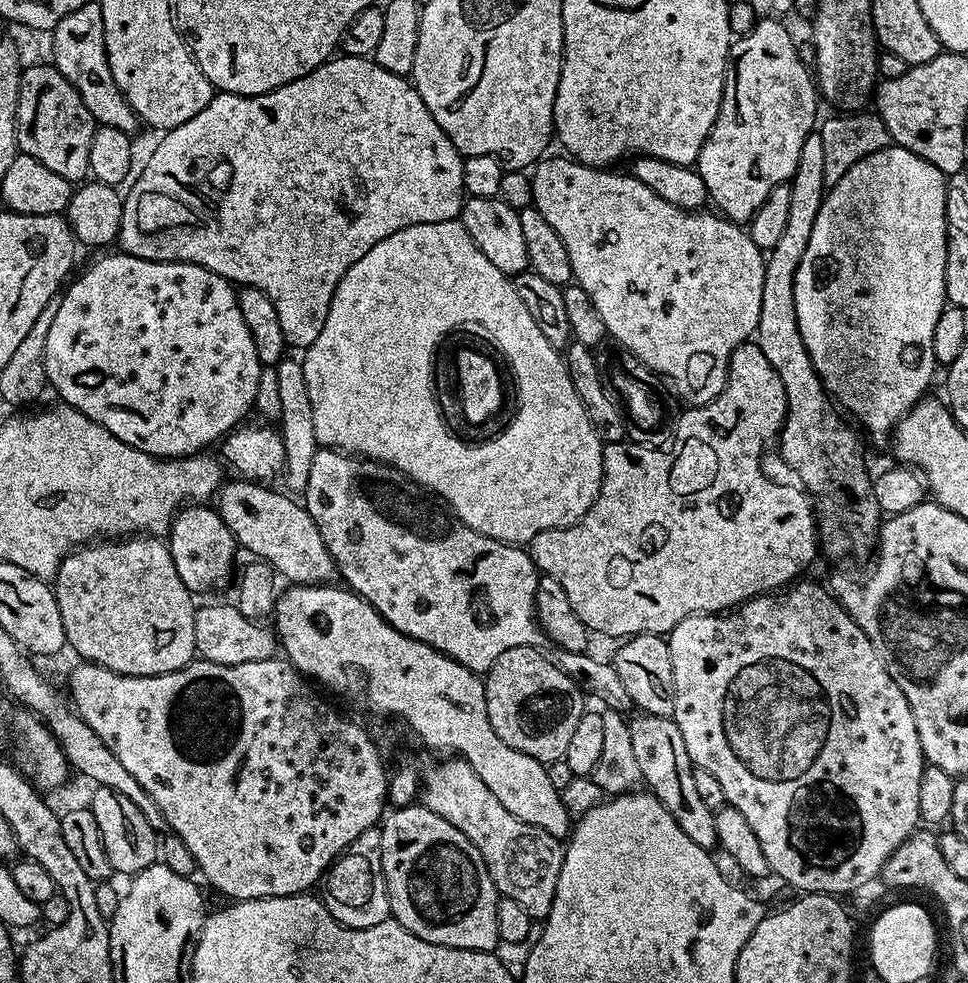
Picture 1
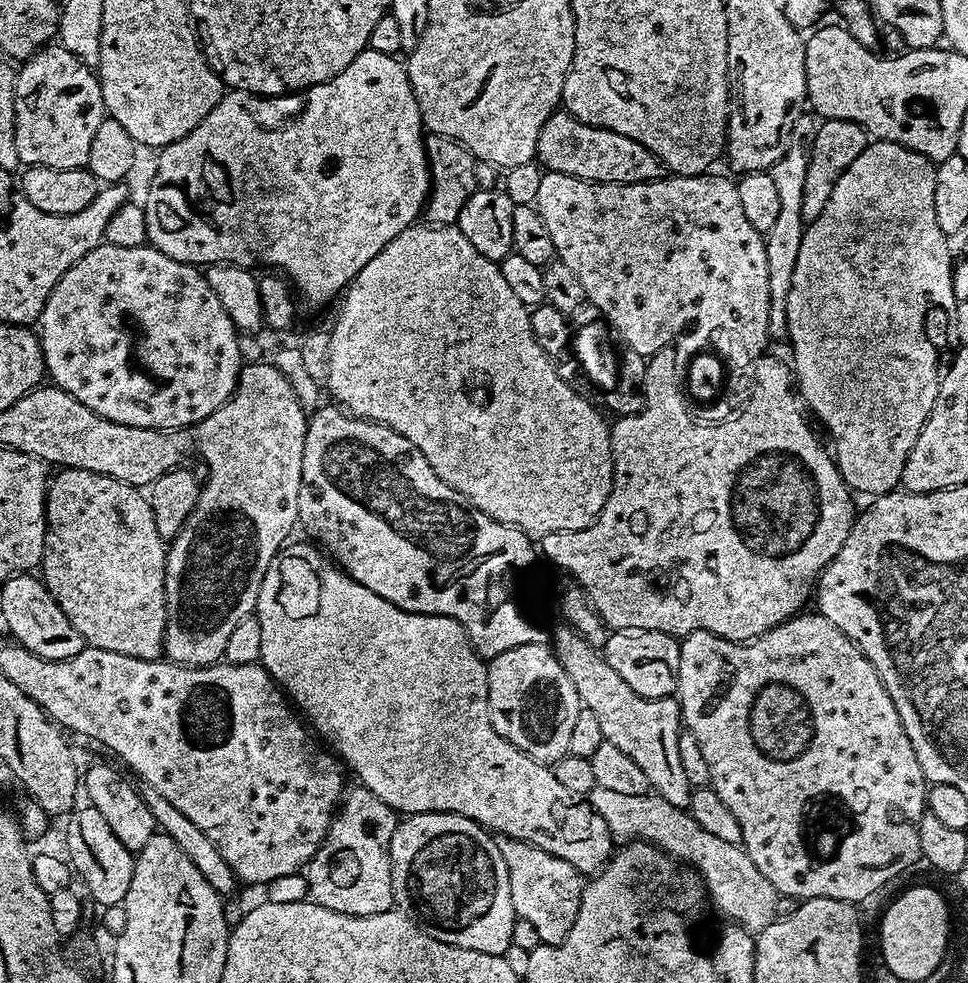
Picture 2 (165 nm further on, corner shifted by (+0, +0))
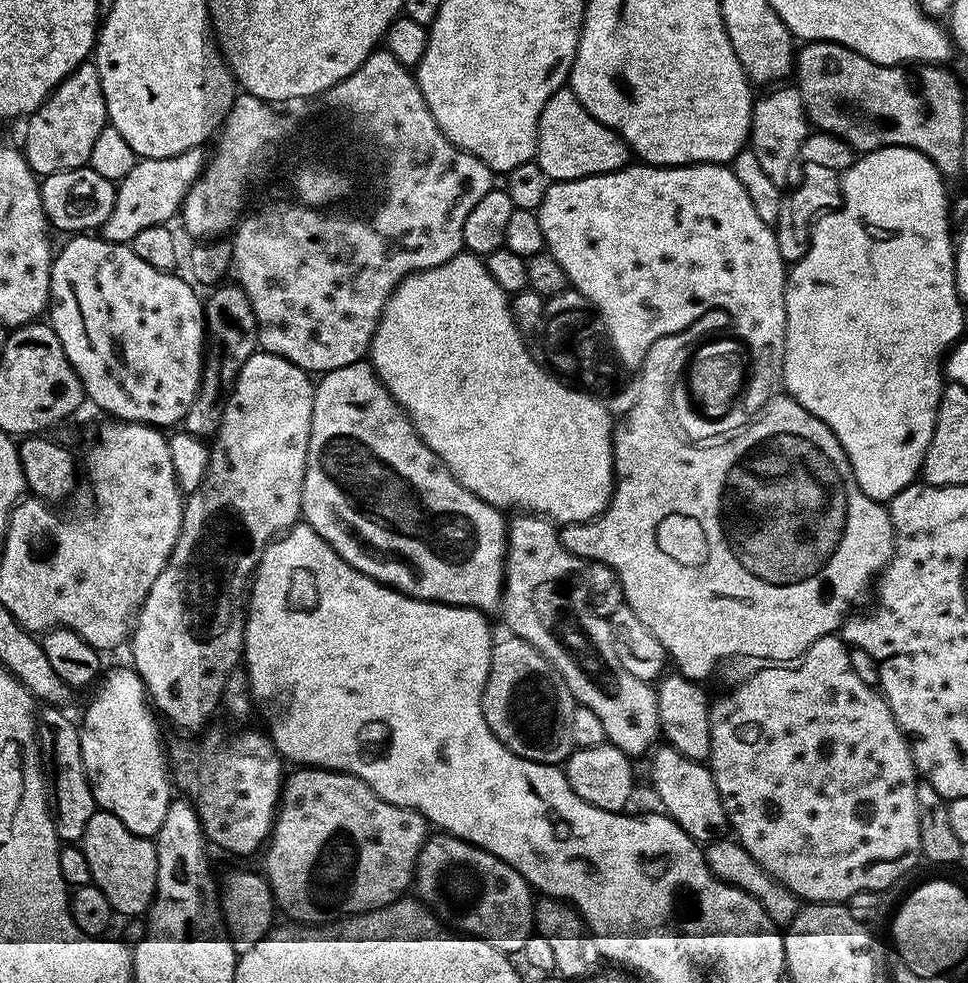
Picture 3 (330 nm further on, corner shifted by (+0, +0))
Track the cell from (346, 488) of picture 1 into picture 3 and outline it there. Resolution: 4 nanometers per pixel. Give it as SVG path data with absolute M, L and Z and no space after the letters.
M363 359L350 366L342 366L333 372L323 373L314 388L312 411L308 465L304 475L300 507L303 523L309 524L351 568L366 574L371 580L377 580L387 588L395 588L396 591L404 592L419 600L433 600L439 604L476 608L485 614L495 613L499 609L500 598L504 595L504 558L508 554L508 526L505 513L499 508L491 508L486 501L478 498L470 490L466 490L454 479L447 466L436 457L434 450L430 450L430 446L422 442L407 412L388 393L388 387L376 375L371 363Z

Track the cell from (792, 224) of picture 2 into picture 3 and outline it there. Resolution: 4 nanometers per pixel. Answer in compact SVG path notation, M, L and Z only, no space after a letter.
M784 82L767 89L765 96L757 95L752 105L752 131L750 150L758 158L762 171L771 178L774 186L783 189L788 179L793 179L800 164L802 142L810 134L808 111L802 102L799 87Z

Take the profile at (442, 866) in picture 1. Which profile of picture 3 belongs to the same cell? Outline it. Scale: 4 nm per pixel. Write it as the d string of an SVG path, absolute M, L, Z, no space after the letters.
M429 835L418 854L414 892L449 929L466 936L479 936L499 952L523 953L526 938L534 935L532 885L494 854L457 836Z

